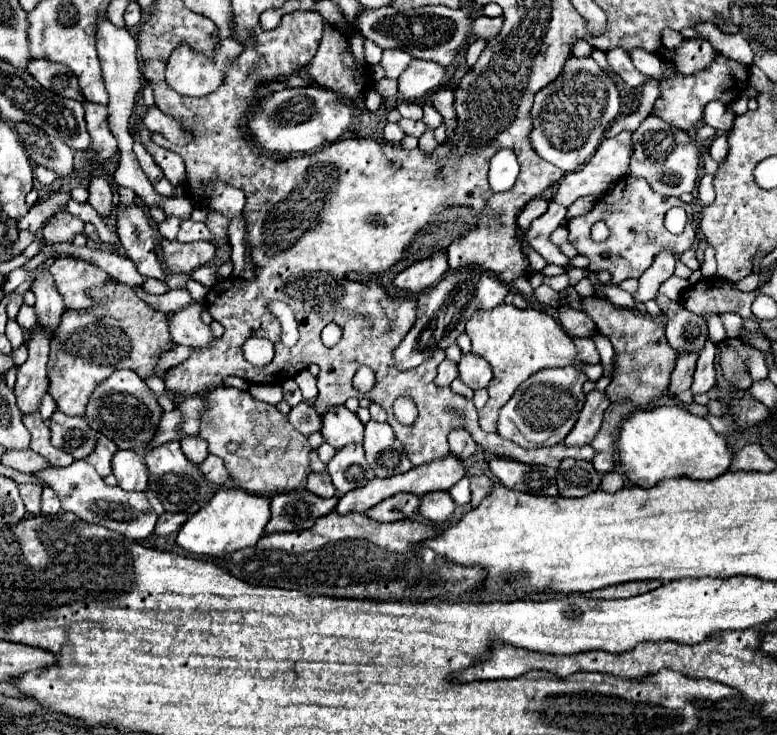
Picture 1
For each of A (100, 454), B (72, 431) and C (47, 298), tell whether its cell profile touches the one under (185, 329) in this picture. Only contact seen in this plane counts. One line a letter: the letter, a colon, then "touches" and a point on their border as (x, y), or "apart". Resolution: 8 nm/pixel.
A: apart
B: apart
C: apart

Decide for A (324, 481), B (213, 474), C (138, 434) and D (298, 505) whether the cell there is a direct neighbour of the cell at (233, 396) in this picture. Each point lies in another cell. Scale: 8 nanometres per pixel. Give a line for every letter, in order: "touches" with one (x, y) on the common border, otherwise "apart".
A: touches (305, 479)
B: touches (224, 465)
C: apart
D: touches (287, 491)

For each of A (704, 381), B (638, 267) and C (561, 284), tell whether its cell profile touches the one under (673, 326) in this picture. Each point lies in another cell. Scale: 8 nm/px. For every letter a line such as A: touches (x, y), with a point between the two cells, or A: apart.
A: touches (703, 345)
B: apart
C: apart

